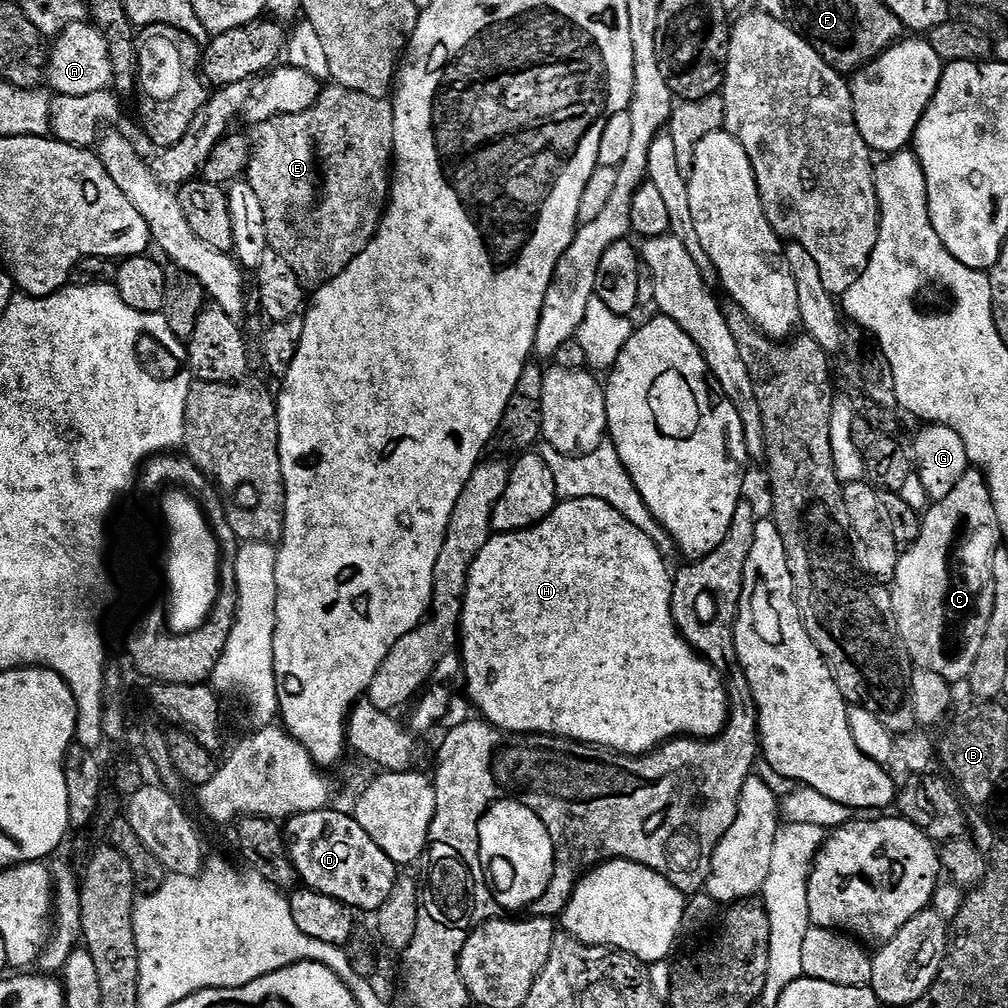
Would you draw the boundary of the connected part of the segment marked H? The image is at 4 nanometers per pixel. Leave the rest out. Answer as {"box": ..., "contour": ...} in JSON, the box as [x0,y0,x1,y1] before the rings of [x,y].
{"box":[458,498,730,756],"contour":[[[598,498],[561,499],[557,503],[556,509],[542,522],[535,524],[533,528],[527,528],[521,532],[501,532],[489,536],[486,546],[482,546],[482,550],[478,550],[478,558],[474,558],[474,562],[470,566],[468,585],[464,590],[464,609],[460,615],[458,651],[463,664],[462,680],[468,683],[466,696],[470,701],[471,707],[483,719],[502,732],[532,732],[536,736],[560,736],[563,740],[574,740],[578,744],[590,744],[621,756],[645,756],[646,753],[653,752],[660,745],[667,744],[668,741],[677,738],[695,738],[705,741],[711,740],[713,736],[719,736],[720,731],[728,725],[728,713],[730,711],[728,706],[728,685],[724,683],[724,677],[720,675],[720,671],[684,641],[684,636],[680,633],[680,629],[677,628],[672,617],[672,582],[674,576],[671,571],[668,573],[668,564],[664,560],[667,560],[665,553],[660,552],[656,543],[646,534],[642,534],[642,530],[638,530],[638,526],[634,526],[634,522],[630,522],[630,518],[618,514],[618,510],[614,510],[614,506],[610,506]]]}

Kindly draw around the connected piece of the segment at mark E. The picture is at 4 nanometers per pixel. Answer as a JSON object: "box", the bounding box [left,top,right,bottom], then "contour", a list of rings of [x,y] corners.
{"box":[246,86,394,289],"contour":[[[339,86],[333,87],[332,100],[321,99],[320,103],[310,106],[310,110],[302,110],[302,114],[286,114],[275,116],[255,125],[251,129],[252,153],[248,162],[246,179],[250,186],[254,186],[254,194],[258,194],[258,202],[262,202],[262,210],[266,210],[266,238],[268,247],[276,252],[292,269],[294,274],[303,282],[305,289],[321,288],[326,282],[338,278],[362,250],[376,236],[380,222],[384,219],[390,199],[390,173],[394,168],[394,110],[392,100],[388,98],[370,98],[370,94],[358,94],[358,90],[348,90]]]}

